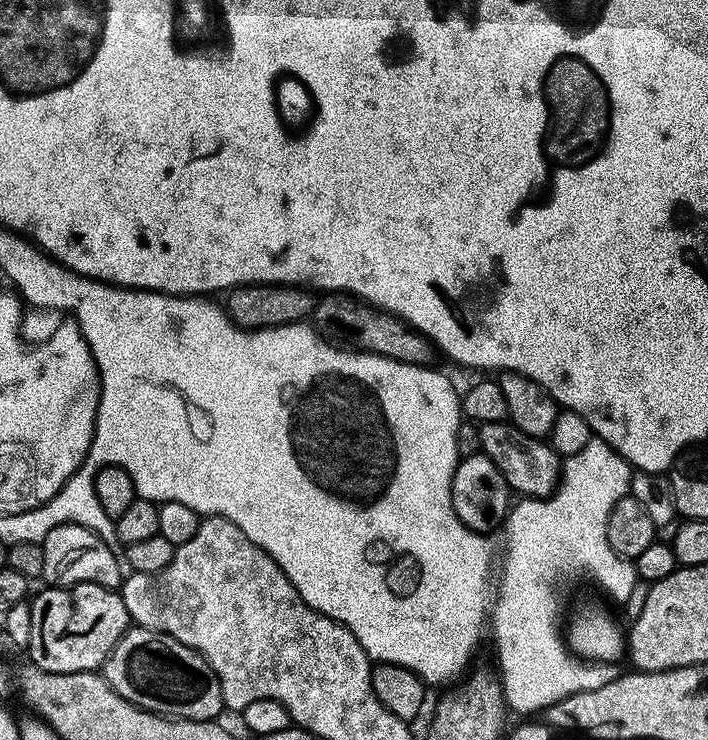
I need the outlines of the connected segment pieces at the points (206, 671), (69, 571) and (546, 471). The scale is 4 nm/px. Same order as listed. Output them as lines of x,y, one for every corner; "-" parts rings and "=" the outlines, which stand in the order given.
129,627
119,642
113,646
108,659
104,661
102,675
109,686
122,698
163,716
178,719
216,720
220,716
219,712
225,711
220,680
214,674
208,661
202,659
199,652
195,652
190,646
149,628
=
60,524
43,538
46,559
42,562
43,579
52,586
71,586
74,584
97,584
116,590
121,587
122,560
116,556
113,545
107,544
88,528
77,524
=
493,418
479,425
480,450
487,463
498,469
500,479
507,482
513,493
521,492
519,495
524,498
551,496
556,491
562,475
560,453
552,449
547,439
530,438
530,434
522,434
522,430
518,430
510,422
501,420

